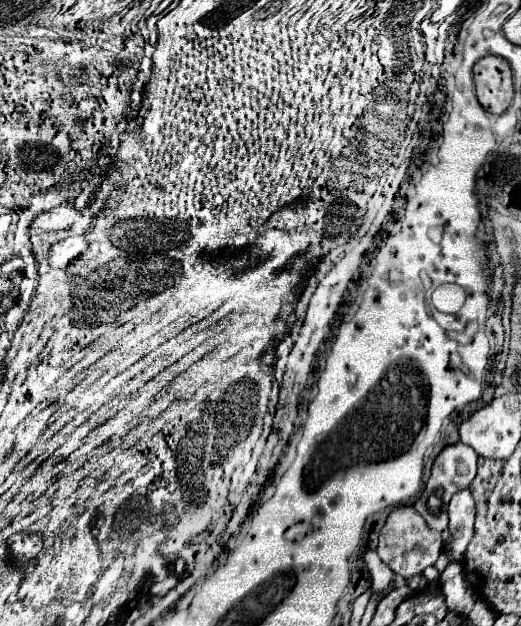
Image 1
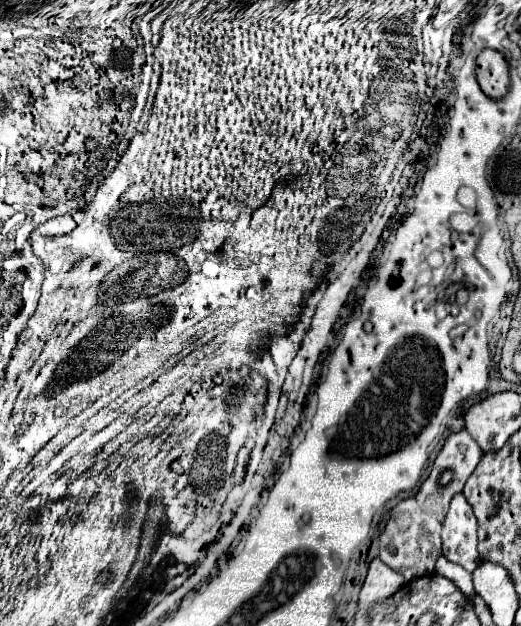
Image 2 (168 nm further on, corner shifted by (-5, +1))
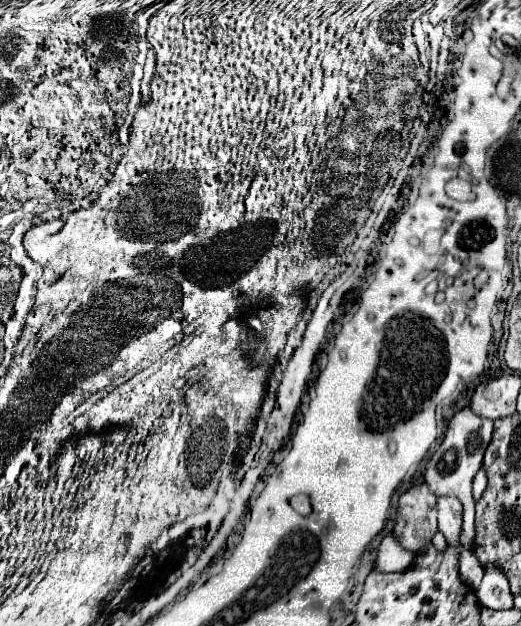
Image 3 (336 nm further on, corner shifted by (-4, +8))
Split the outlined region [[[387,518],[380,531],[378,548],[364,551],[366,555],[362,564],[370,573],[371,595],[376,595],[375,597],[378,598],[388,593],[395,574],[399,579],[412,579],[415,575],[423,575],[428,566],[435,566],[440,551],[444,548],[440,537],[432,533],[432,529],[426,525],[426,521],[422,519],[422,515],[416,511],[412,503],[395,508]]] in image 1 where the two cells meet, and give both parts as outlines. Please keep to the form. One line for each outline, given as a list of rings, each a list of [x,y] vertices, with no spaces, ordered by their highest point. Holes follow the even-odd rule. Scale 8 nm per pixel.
[[[404,504],[395,508],[387,518],[380,531],[376,549],[380,560],[388,565],[388,568],[392,569],[399,579],[403,580],[412,579],[415,575],[423,575],[422,573],[428,566],[435,566],[444,546],[440,537],[432,533],[432,529],[426,525],[426,521],[422,519],[422,515],[416,511],[413,504]]]
[[[376,550],[364,551],[364,564],[363,567],[367,568],[370,577],[370,591],[371,595],[375,597],[384,597],[390,589],[390,585],[394,581],[395,573],[392,569],[388,568],[388,565],[384,564],[380,557],[378,557]]]

